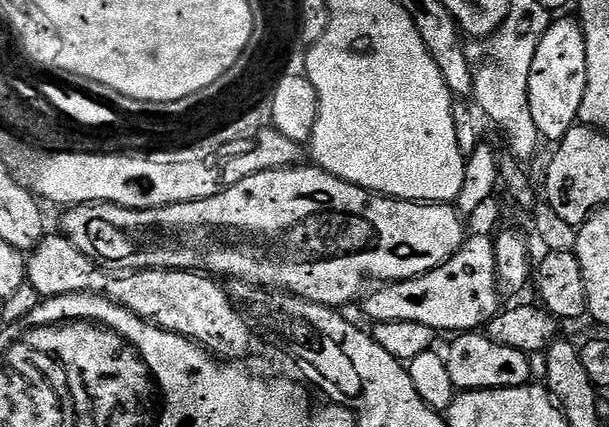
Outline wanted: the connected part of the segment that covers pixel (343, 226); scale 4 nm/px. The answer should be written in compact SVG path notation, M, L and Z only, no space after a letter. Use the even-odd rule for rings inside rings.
M311 167L312 169L300 168L267 169L242 179L238 184L230 186L224 193L214 195L210 199L198 199L190 203L174 203L157 209L127 209L121 205L105 205L103 203L74 205L65 212L68 214L64 217L62 233L70 243L74 243L74 247L78 247L78 251L82 251L87 257L91 257L108 267L117 265L117 270L120 271L131 271L133 269L190 269L203 271L208 275L219 275L221 278L241 277L242 280L253 281L256 285L273 285L271 287L273 290L287 291L299 297L304 297L307 301L333 307L345 307L344 305L350 304L356 296L359 298L361 296L360 288L363 287L364 280L367 277L372 281L376 281L372 283L408 281L411 277L420 277L424 273L429 273L431 269L440 266L443 261L449 261L464 246L466 240L466 232L464 233L465 218L451 204L398 201L392 197L381 197L380 194L372 193L369 189L363 189L354 183L346 183L319 167Z

